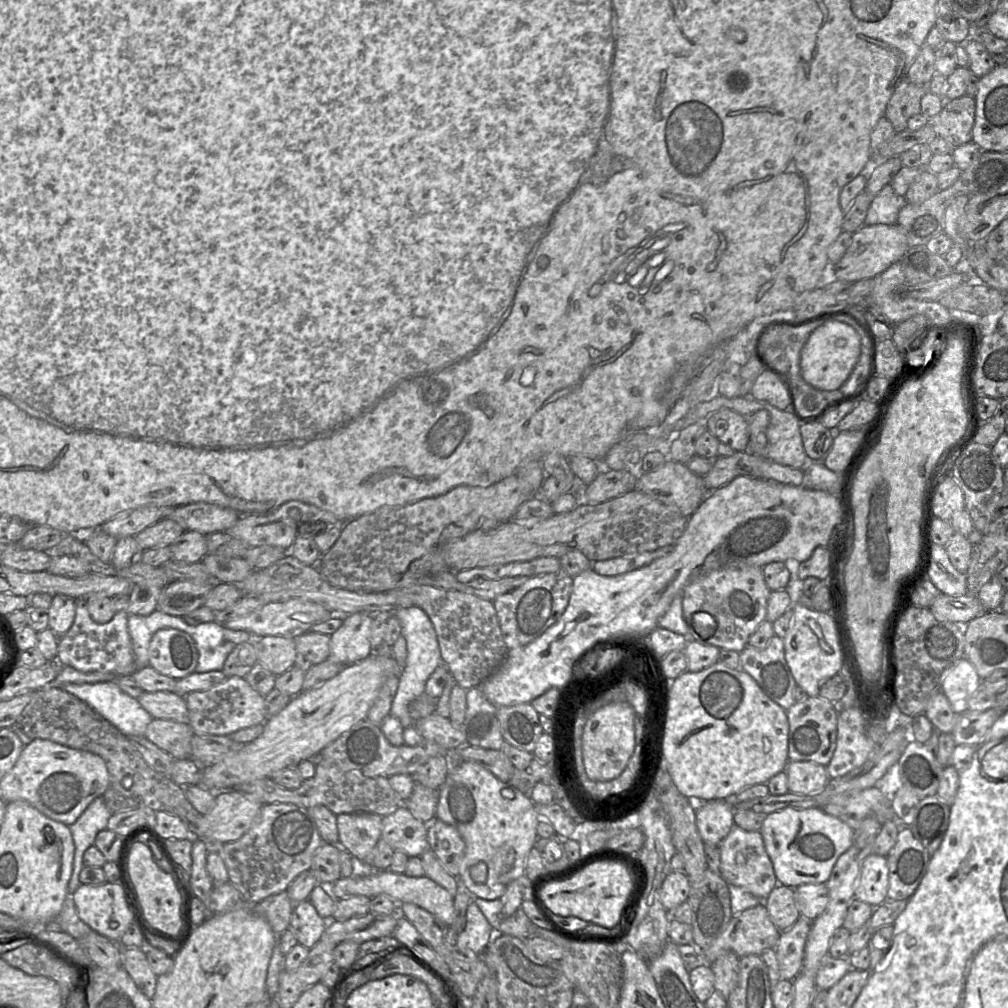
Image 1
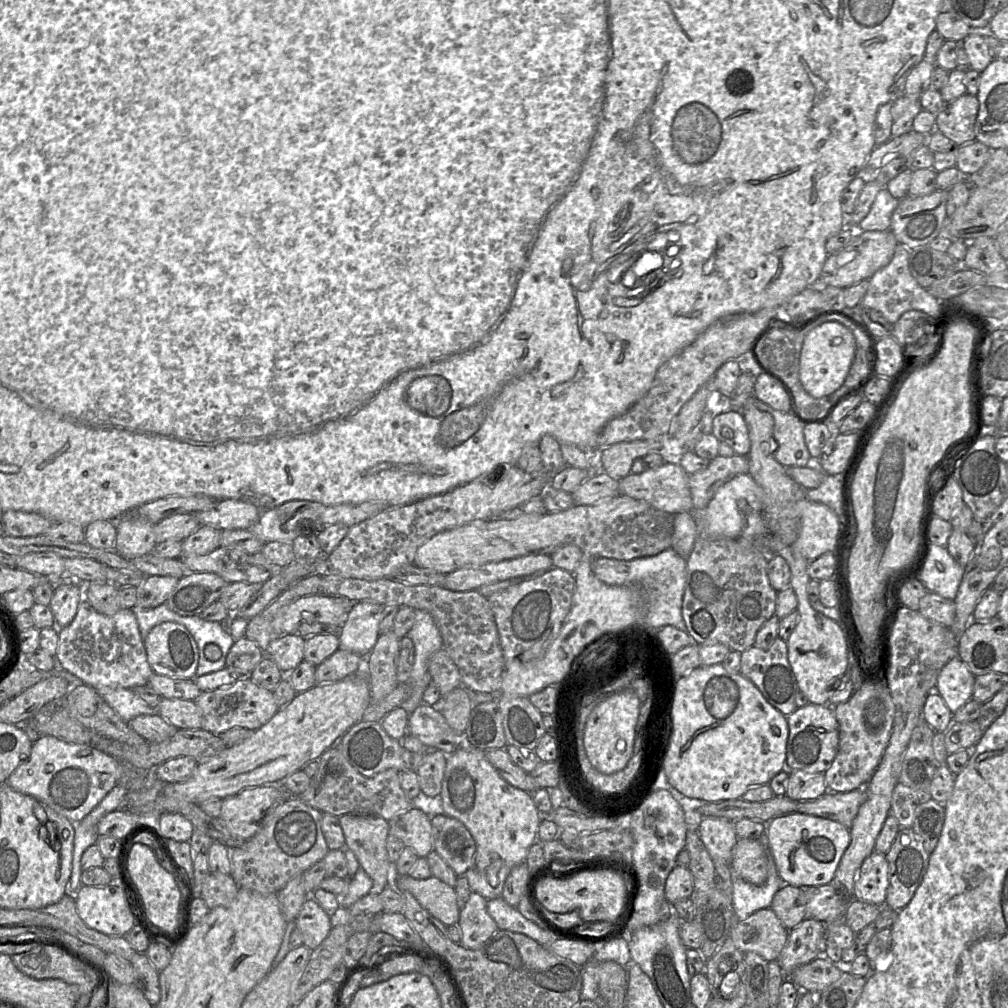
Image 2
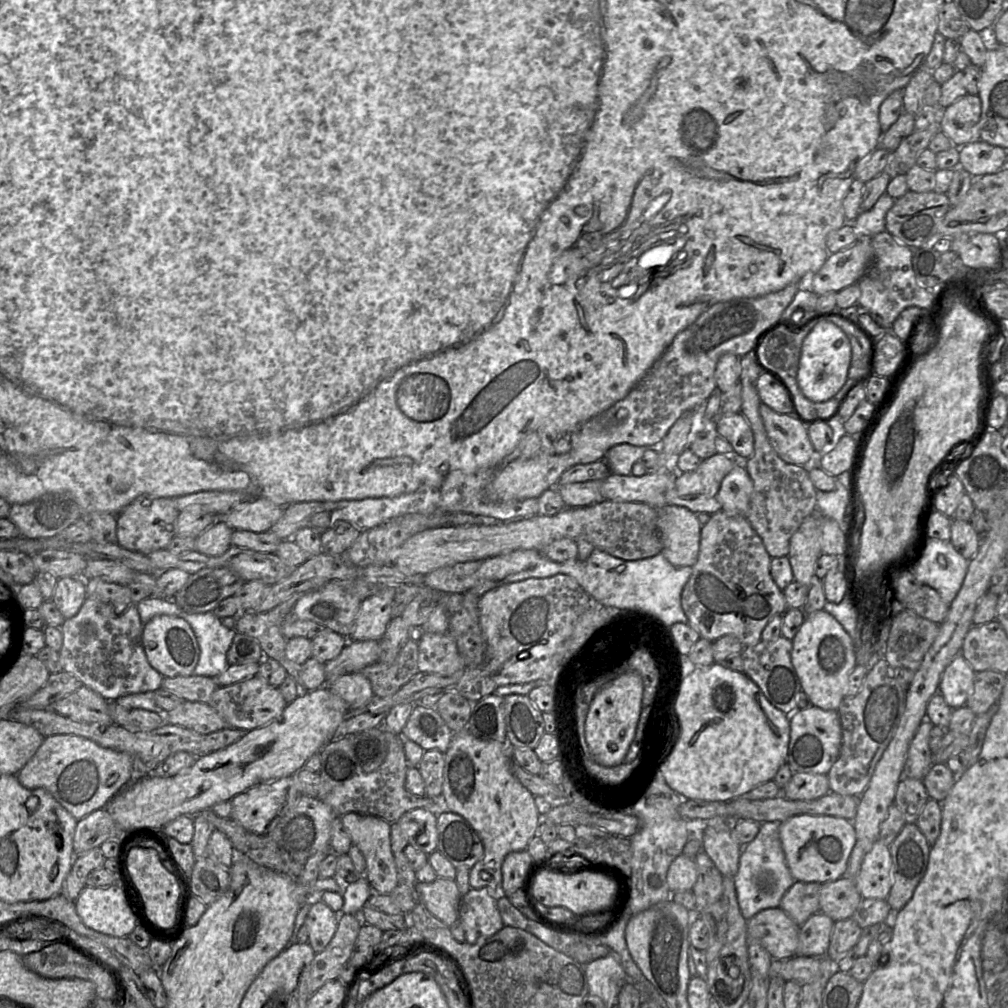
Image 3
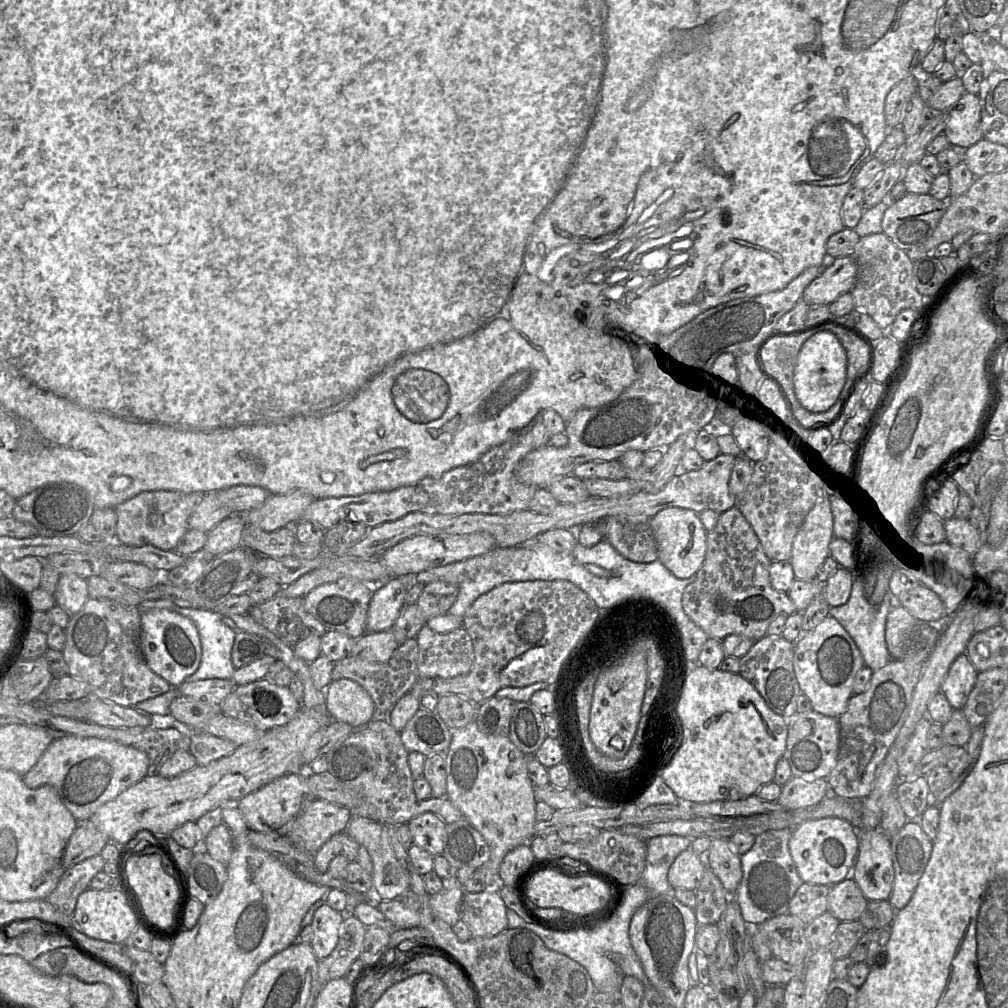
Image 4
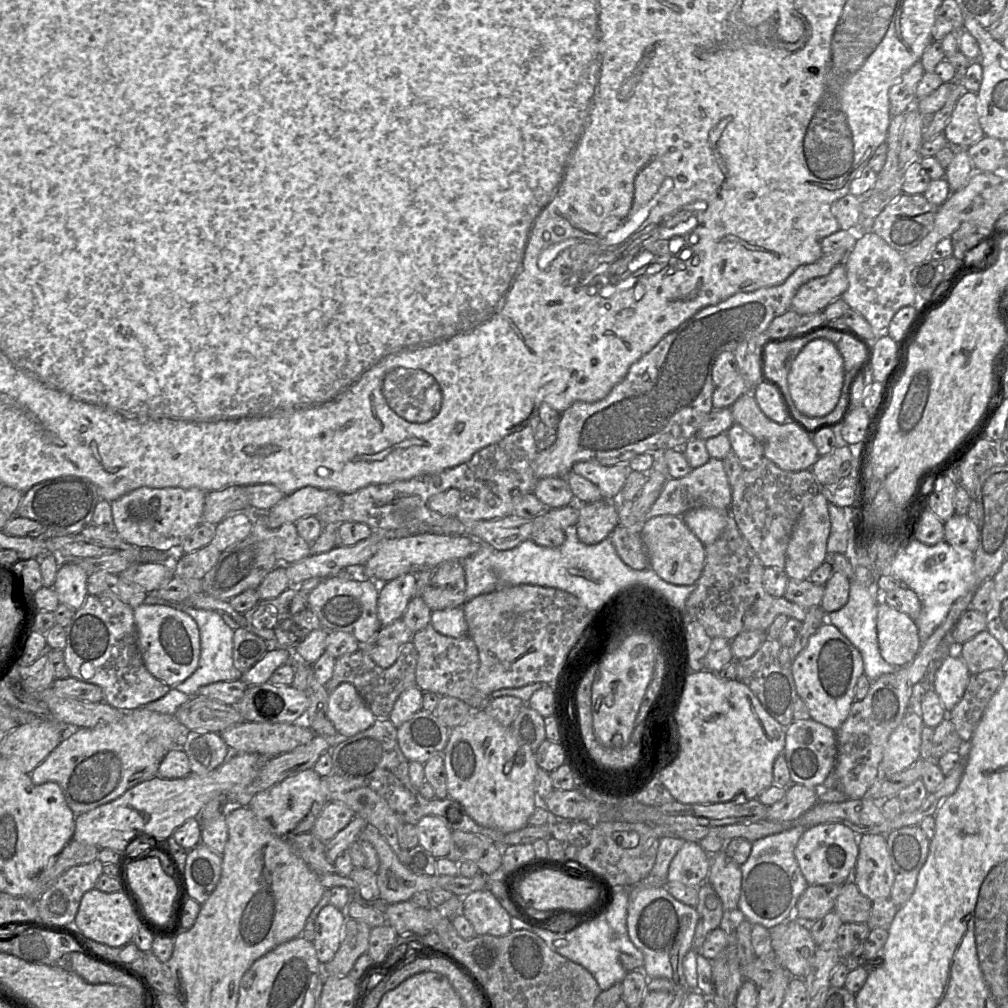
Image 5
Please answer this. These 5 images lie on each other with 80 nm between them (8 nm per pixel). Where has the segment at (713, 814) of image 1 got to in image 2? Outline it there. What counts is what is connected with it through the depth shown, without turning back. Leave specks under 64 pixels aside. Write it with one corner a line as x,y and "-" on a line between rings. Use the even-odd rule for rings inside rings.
716,817
703,818
698,823
698,834
713,861
727,861
730,865
732,850
738,841
732,821

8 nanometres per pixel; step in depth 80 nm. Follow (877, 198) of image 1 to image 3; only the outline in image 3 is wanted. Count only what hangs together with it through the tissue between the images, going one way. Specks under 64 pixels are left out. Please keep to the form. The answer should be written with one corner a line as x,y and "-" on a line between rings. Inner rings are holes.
887,192
880,196
874,206
861,212
852,222
859,237
872,237
886,230
886,214
892,208
895,199

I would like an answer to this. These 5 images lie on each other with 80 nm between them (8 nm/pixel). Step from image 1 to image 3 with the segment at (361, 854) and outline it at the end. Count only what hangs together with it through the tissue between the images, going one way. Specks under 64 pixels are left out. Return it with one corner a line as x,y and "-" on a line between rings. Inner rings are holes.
348,813
341,817
341,822
349,834
352,844
362,853
366,861
365,878
373,893
389,895
398,885
397,868
394,853
391,850
391,824
376,816

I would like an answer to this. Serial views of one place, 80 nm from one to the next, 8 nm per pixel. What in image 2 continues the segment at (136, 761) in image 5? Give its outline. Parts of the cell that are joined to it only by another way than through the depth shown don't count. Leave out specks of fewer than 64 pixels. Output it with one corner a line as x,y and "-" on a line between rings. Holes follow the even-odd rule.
41,735
33,742
28,759
14,770
5,784
17,792
36,798
77,824
120,782
120,778
121,764
114,757
86,744
67,743
53,736

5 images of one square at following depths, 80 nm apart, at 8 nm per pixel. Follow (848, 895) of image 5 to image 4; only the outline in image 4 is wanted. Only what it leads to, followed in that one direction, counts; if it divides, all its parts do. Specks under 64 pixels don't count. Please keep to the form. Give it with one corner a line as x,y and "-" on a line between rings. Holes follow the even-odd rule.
851,876
831,886
828,911
840,922
858,920
867,903
868,900

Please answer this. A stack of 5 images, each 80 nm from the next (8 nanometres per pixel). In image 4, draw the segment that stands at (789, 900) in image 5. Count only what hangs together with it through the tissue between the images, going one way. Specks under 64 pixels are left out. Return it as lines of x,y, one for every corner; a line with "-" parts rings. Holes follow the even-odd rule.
769,830
756,836
752,848
740,857
743,874
735,894
742,917
750,927
788,913
791,899
803,884
789,851
792,830

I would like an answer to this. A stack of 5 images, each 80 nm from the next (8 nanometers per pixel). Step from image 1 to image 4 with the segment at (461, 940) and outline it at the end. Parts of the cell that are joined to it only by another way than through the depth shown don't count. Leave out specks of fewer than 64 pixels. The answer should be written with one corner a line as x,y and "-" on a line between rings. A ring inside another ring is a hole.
464,893
461,902
461,919
466,923
472,938
495,936
508,928
507,907
499,893

